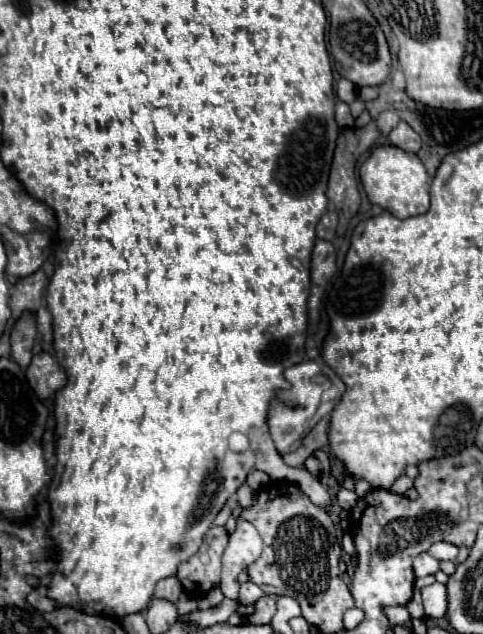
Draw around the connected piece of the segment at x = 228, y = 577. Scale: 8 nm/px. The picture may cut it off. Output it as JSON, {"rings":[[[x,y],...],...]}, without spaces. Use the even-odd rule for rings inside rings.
{"rings":[[[249,521],[237,523],[237,529],[229,535],[227,549],[222,556],[221,591],[227,599],[237,601],[237,613],[243,617],[249,617],[255,613],[255,605],[241,603],[239,601],[239,587],[237,577],[244,571],[247,565],[255,562],[261,555],[263,541],[249,525]]]}

